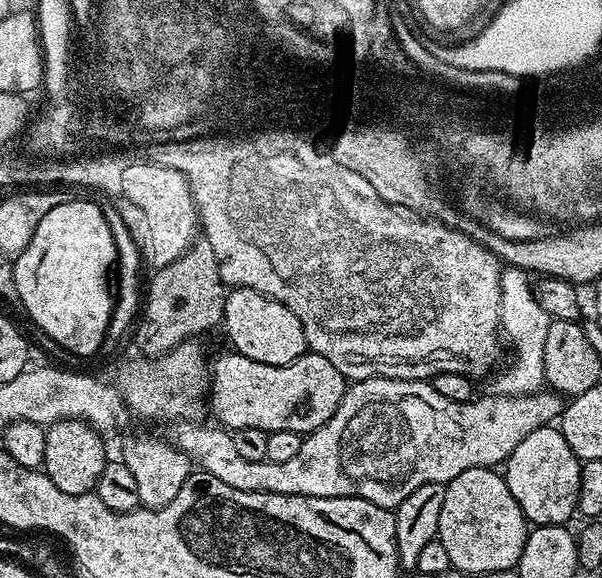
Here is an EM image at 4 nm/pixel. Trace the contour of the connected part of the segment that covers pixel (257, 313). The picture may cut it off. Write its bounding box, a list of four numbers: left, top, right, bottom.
[221,288,308,365]

